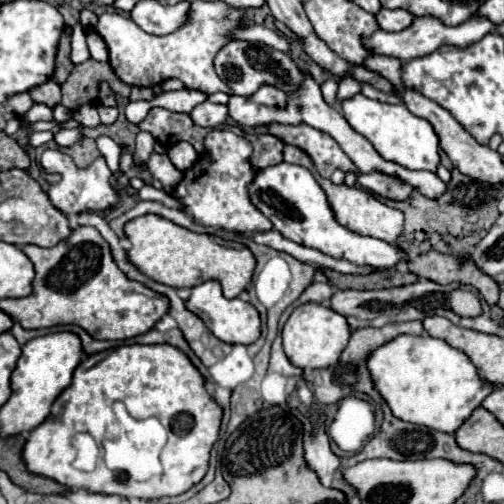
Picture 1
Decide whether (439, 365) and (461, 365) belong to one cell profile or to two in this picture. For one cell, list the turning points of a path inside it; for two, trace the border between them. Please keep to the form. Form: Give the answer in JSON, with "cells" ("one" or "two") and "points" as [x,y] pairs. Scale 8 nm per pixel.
{"cells":"one","points":[[450,365]]}

